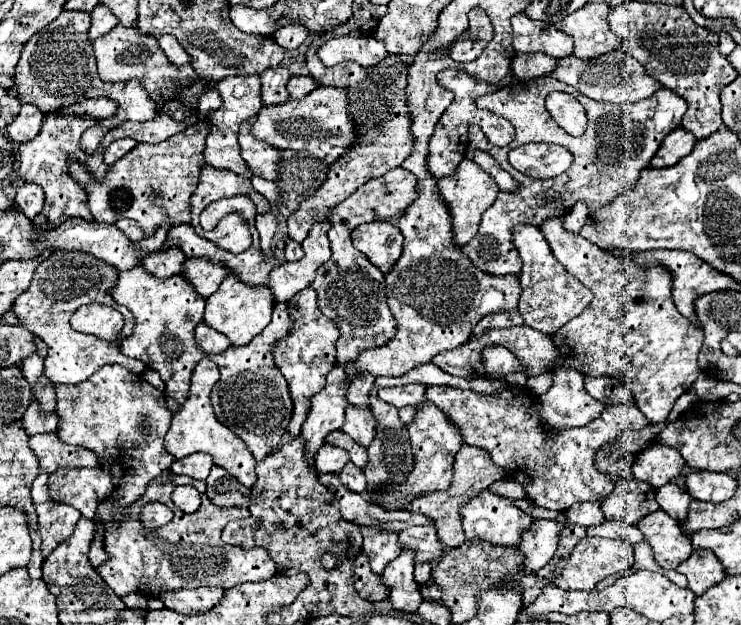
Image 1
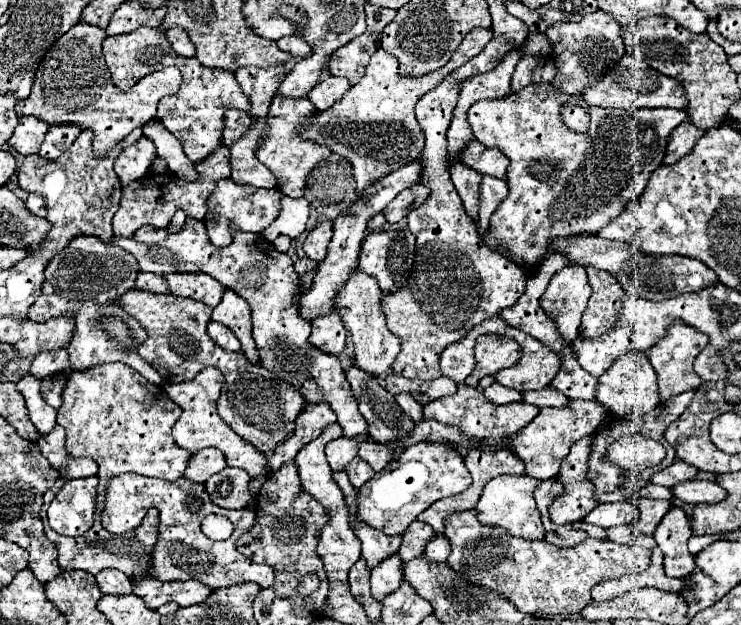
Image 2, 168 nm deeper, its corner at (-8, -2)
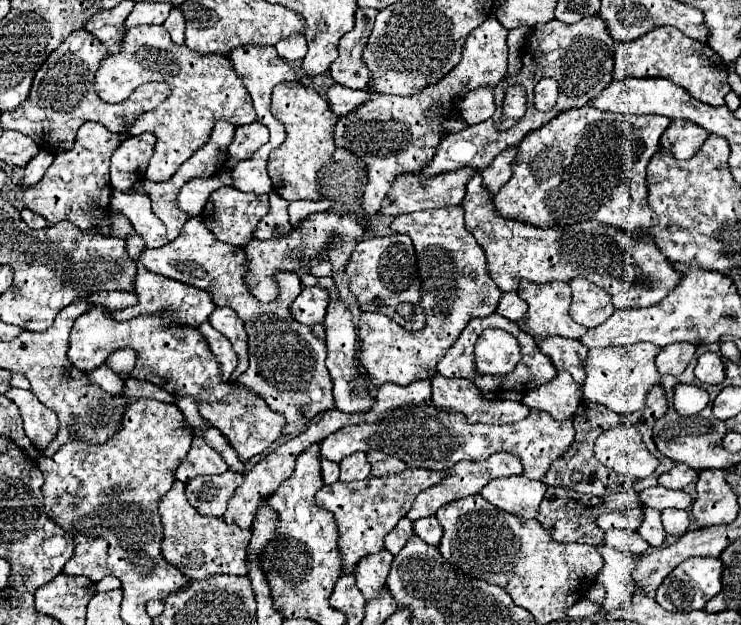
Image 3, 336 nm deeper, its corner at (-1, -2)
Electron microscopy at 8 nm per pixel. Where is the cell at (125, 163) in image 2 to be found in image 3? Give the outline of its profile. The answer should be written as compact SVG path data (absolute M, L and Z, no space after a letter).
M145 132L131 136L115 148L111 156L111 186L117 192L127 192L135 182L145 178L145 166L153 154L153 134Z

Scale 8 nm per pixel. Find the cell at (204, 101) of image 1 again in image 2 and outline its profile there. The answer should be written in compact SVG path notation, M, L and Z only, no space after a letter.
M226 110L226 118L224 118L224 142L226 148L232 146L232 142L236 142L236 138L240 138L240 134L246 134L248 128L252 126L252 116L248 116L248 112L242 110Z

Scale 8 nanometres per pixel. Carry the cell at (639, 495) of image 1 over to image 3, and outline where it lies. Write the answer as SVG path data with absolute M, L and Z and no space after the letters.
M643 508L643 522L639 526L639 534L651 544L661 546L665 540L663 524L661 524L661 512L655 508Z

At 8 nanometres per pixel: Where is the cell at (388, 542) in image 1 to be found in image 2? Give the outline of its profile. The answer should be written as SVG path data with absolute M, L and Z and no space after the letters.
M394 554L372 570L370 576L372 598L382 602L388 594L392 594L392 590L400 588L400 582L402 582L402 560L398 554Z

